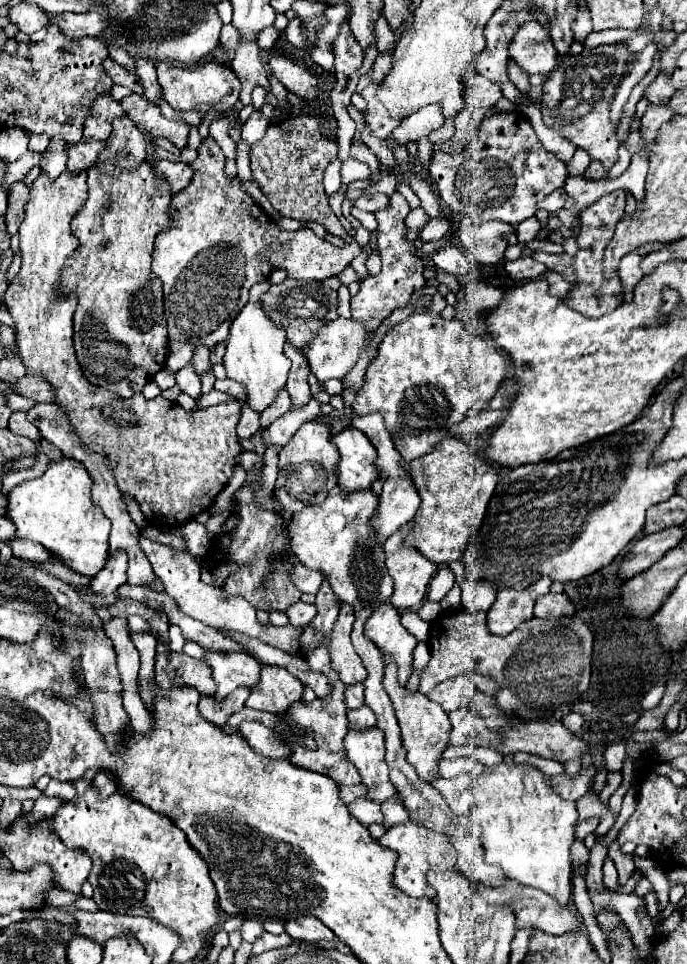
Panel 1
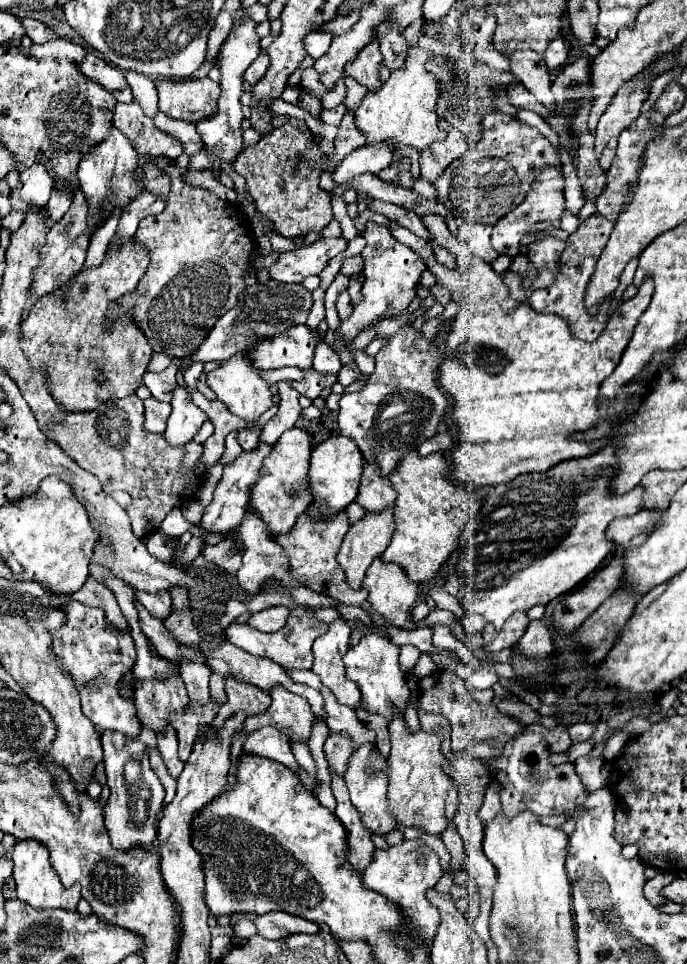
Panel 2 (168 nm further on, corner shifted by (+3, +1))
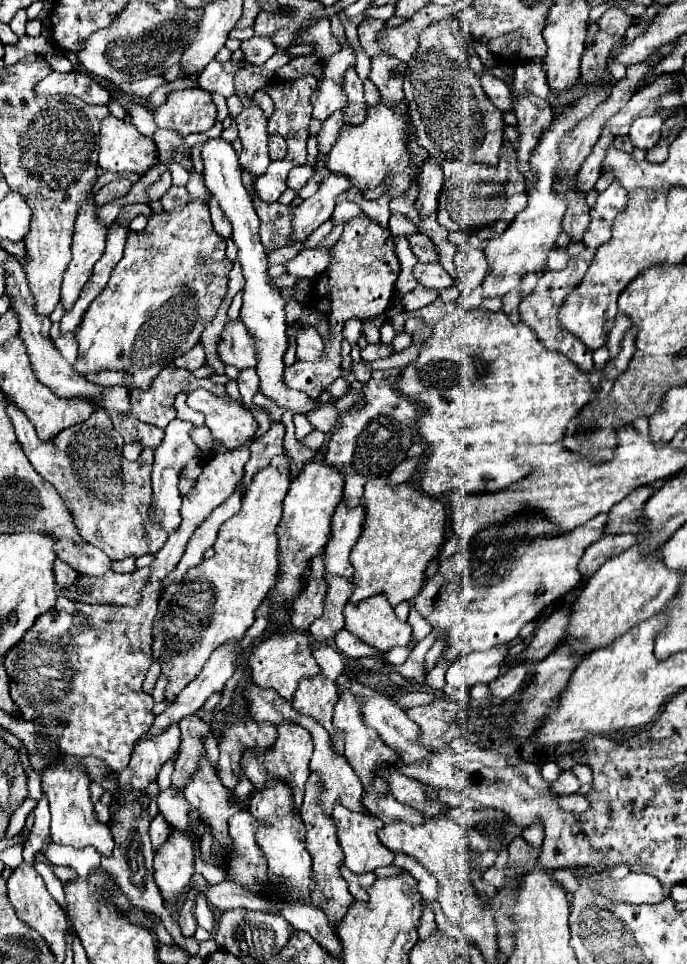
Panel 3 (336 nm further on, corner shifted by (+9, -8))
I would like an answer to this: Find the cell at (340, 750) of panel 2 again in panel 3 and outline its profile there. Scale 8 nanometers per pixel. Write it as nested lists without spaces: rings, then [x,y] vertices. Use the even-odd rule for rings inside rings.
[[[312,772],[308,782],[306,782],[306,796],[304,796],[304,802],[302,802],[302,808],[300,808],[300,814],[302,814],[302,820],[306,822],[306,848],[312,856],[312,876],[314,876],[314,890],[310,894],[312,902],[318,904],[330,918],[330,924],[336,926],[342,916],[346,914],[348,906],[354,902],[354,898],[350,896],[348,888],[346,888],[346,880],[340,876],[338,872],[338,864],[342,862],[344,854],[342,854],[342,848],[338,846],[338,828],[334,826],[334,818],[330,814],[326,814],[322,810],[322,802],[320,802],[320,796],[324,792],[324,786],[322,786],[322,776]]]

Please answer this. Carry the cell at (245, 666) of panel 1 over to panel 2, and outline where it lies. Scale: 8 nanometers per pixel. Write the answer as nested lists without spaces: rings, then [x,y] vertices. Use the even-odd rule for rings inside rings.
[[[234,677],[226,679],[226,697],[228,701],[220,707],[216,719],[214,719],[214,729],[216,729],[216,737],[220,733],[220,729],[224,727],[224,719],[230,719],[234,713],[244,711],[246,715],[258,715],[264,713],[270,707],[270,695],[248,685],[242,683]]]

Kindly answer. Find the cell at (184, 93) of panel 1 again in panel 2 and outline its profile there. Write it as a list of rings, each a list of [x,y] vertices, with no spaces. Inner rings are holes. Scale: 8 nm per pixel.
[[[204,77],[204,81],[156,81],[158,109],[172,117],[190,123],[212,117],[220,97],[218,83]]]

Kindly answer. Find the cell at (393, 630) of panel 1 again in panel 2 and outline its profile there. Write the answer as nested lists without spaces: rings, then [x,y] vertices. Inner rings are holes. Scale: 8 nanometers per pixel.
[[[368,631],[366,637],[362,637],[360,643],[344,655],[342,661],[346,665],[346,677],[360,687],[360,691],[362,691],[360,703],[364,705],[364,709],[368,713],[382,715],[386,719],[392,719],[394,713],[404,715],[408,697],[410,697],[410,689],[406,685],[404,673],[400,671],[398,653],[400,653],[400,647],[394,645],[384,633]]]

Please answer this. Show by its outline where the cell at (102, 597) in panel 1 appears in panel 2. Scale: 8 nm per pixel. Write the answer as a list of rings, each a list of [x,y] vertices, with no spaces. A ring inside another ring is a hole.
[[[68,601],[68,605],[60,609],[66,615],[66,623],[54,633],[54,655],[62,661],[64,671],[72,677],[80,693],[84,715],[94,723],[98,735],[102,735],[104,731],[118,731],[128,739],[138,737],[138,733],[142,731],[142,723],[136,715],[134,695],[124,697],[118,691],[120,677],[128,673],[136,663],[136,651],[130,629],[118,631],[106,621],[102,609],[92,609],[78,601]]]

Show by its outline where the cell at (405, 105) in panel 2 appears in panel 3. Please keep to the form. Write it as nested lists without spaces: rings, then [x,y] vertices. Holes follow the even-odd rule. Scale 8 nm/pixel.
[[[380,102],[370,106],[366,112],[366,120],[358,126],[344,124],[340,128],[338,140],[328,154],[328,168],[332,172],[346,174],[352,180],[352,186],[360,190],[376,188],[384,182],[388,174],[394,176],[394,186],[388,192],[390,196],[400,196],[410,188],[410,146],[408,138],[414,134],[414,126],[410,122],[410,110],[406,102],[398,102],[398,106],[390,106],[390,102]]]

